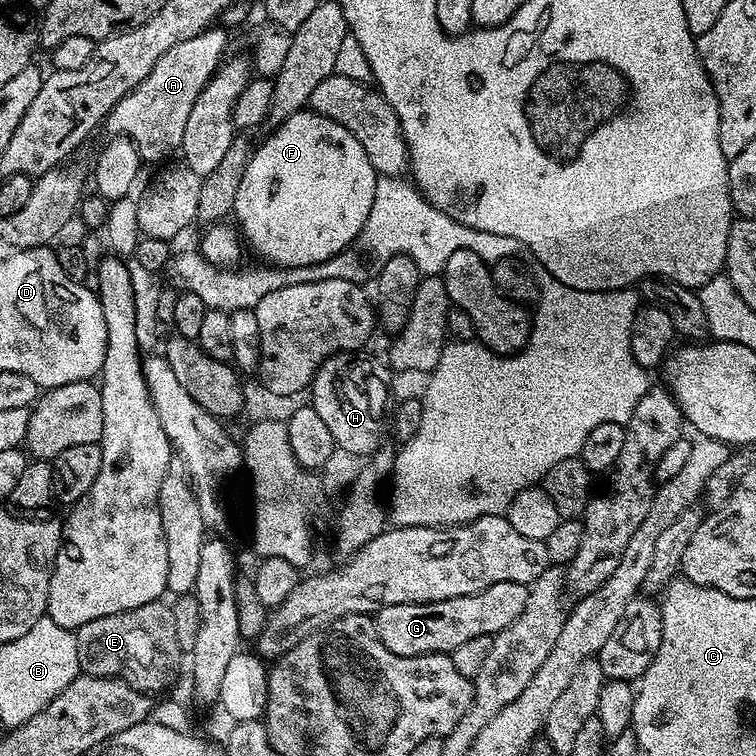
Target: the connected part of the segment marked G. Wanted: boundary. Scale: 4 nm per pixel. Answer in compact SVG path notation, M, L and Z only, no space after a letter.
M494 582L494 586L486 586L478 594L466 594L462 598L446 598L442 602L426 602L425 604L403 604L402 606L386 606L375 613L376 629L382 642L394 654L403 656L421 656L442 652L451 654L462 642L470 642L470 638L495 636L506 630L522 610L526 610L526 598L529 585L518 582Z

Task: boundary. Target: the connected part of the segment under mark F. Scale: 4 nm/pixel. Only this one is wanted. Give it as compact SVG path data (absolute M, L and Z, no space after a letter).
M311 110L296 112L271 131L253 151L246 174L242 174L238 198L234 198L234 220L240 223L238 228L247 247L252 247L265 265L280 268L324 263L359 241L374 203L378 174L358 138L346 126L338 126L338 122L322 114Z

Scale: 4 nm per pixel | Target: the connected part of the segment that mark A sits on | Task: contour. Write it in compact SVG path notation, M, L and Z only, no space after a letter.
M213 26L194 38L186 38L186 42L170 46L142 83L112 107L106 121L109 133L132 140L145 161L160 160L171 152L175 153L182 142L190 109L225 59L228 36L223 30L223 27Z

